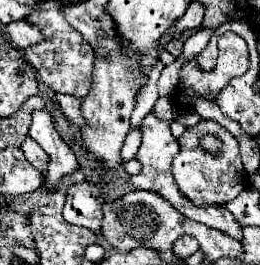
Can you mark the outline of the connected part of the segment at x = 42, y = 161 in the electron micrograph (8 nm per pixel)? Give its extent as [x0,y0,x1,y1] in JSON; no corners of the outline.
[22,136,50,176]

